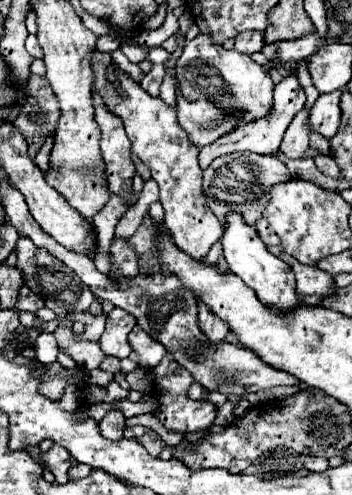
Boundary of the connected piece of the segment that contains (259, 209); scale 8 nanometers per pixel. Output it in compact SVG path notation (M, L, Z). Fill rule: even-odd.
M237 152L215 158L209 168L203 172L203 192L209 202L211 212L223 222L223 216L227 212L241 212L247 220L247 224L255 224L259 218L263 218L263 208L267 204L267 192L275 184L283 184L285 180L291 180L285 162L277 160L275 156L263 156L263 154L251 154L251 152Z

